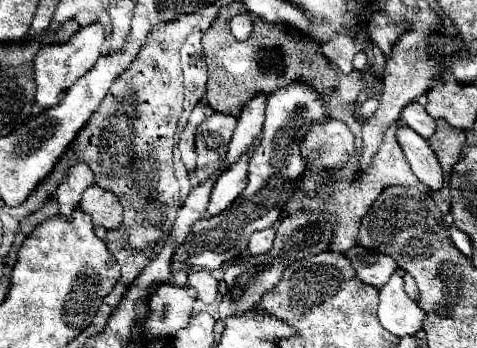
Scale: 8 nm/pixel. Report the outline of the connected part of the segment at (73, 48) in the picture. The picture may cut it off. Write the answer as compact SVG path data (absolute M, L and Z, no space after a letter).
M90 24L80 28L70 42L64 44L44 44L38 50L38 56L34 56L34 70L36 70L36 104L40 110L46 110L54 104L58 104L60 92L66 92L86 70L90 70L96 60L100 58L100 48L104 44L104 28L100 24Z

